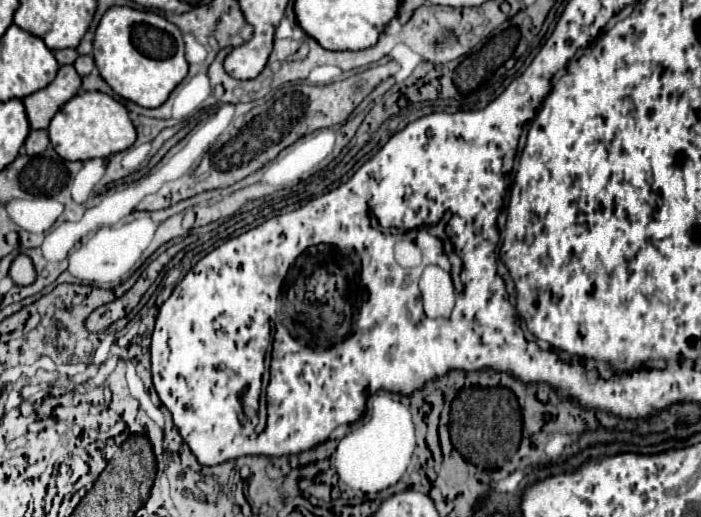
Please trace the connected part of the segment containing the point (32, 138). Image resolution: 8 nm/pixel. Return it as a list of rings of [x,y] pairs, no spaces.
[[[31,131],[25,141],[25,151],[27,155],[39,155],[47,149],[47,145],[49,145],[47,131]]]

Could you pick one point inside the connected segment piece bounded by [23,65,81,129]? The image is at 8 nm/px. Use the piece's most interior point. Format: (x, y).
(41, 107)

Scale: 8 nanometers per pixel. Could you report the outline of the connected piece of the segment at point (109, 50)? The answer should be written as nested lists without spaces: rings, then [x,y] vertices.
[[[111,7],[103,15],[93,41],[93,59],[113,91],[141,107],[163,105],[189,69],[179,27],[153,11],[133,7]]]

